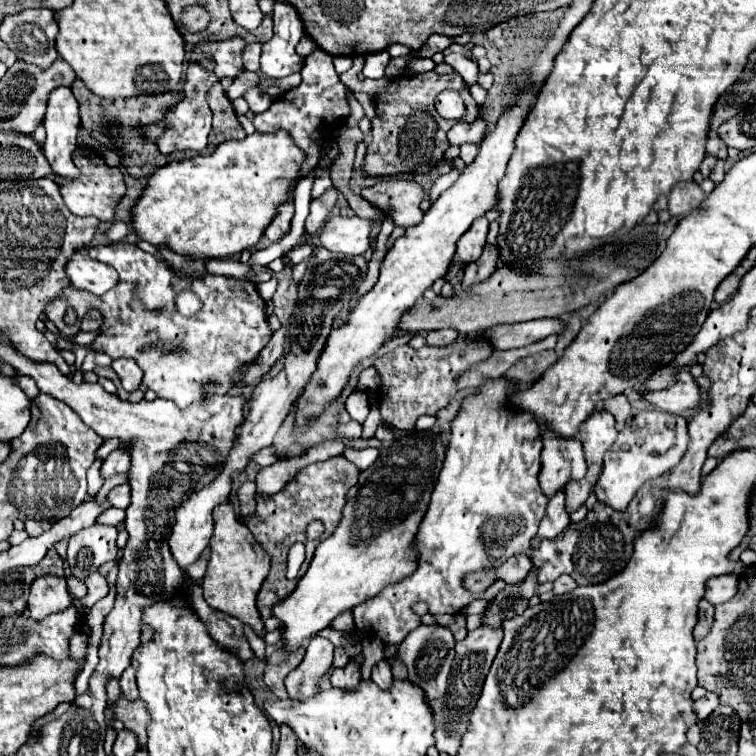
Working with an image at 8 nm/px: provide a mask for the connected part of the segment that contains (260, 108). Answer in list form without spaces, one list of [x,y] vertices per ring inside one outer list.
[[[250,89],[244,93],[244,97],[246,97],[246,101],[254,113],[264,113],[274,103],[274,99],[270,95],[262,93],[260,89]]]

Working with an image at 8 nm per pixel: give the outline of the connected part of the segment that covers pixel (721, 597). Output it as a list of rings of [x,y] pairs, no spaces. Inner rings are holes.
[[[734,573],[712,577],[706,583],[704,599],[710,601],[712,605],[720,605],[720,603],[724,603],[736,595],[736,587],[738,587],[738,577]]]

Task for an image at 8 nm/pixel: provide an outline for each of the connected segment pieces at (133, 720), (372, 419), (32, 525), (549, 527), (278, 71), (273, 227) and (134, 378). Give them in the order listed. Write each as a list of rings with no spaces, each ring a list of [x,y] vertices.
[[[120,695],[118,701],[110,705],[110,711],[114,713],[114,719],[124,723],[124,729],[136,731],[138,747],[140,749],[146,747],[146,741],[148,741],[146,729],[150,723],[150,715],[148,715],[148,709],[144,709],[144,701],[142,699],[130,701],[126,695]]]
[[[372,407],[372,409],[370,409],[370,415],[366,417],[366,421],[364,421],[364,425],[362,425],[362,437],[364,437],[364,439],[374,437],[374,433],[376,433],[376,429],[378,429],[380,423],[382,423],[380,411],[378,411],[376,407]]]
[[[24,521],[26,523],[26,531],[30,533],[30,537],[36,537],[36,535],[40,535],[40,533],[44,533],[46,529],[50,529],[52,527],[52,523],[48,523],[48,521],[44,521],[44,523],[40,523],[40,521]]]
[[[560,491],[548,501],[546,515],[540,523],[536,539],[532,539],[532,543],[530,543],[530,549],[536,549],[544,539],[556,539],[568,525],[570,525],[570,519],[564,509],[564,493]]]
[[[284,1],[274,3],[272,17],[274,37],[262,47],[260,71],[278,79],[302,69],[302,57],[294,51],[294,47],[304,37],[304,23],[298,11]]]
[[[290,193],[290,199],[280,207],[278,215],[276,215],[274,221],[266,227],[264,235],[266,235],[270,241],[280,241],[280,239],[290,231],[292,215],[294,215],[294,203],[292,203],[292,193]]]
[[[114,359],[110,367],[118,373],[118,377],[122,381],[122,387],[126,391],[136,391],[138,389],[138,385],[142,381],[142,369],[136,365],[134,359]]]

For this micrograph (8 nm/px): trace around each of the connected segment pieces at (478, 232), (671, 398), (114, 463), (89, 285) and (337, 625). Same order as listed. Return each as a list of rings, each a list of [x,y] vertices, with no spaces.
[[[480,217],[472,223],[472,227],[458,239],[458,261],[460,263],[472,263],[476,261],[486,245],[486,235],[488,235],[488,219]]]
[[[682,369],[678,373],[678,381],[674,387],[664,391],[644,393],[644,399],[660,407],[662,411],[678,415],[686,415],[688,411],[698,411],[702,405],[700,387],[688,369]]]
[[[118,447],[118,449],[112,451],[112,453],[106,457],[106,461],[102,463],[100,475],[102,475],[102,479],[110,479],[110,477],[114,477],[114,475],[124,475],[124,473],[128,473],[128,469],[130,469],[130,453],[128,453],[128,449]]]
[[[84,253],[72,255],[66,265],[66,273],[76,289],[84,289],[94,295],[104,295],[118,283],[114,267],[108,267],[106,263],[100,263]]]
[[[346,611],[346,613],[338,615],[338,617],[336,617],[334,621],[332,621],[330,629],[334,629],[334,631],[340,631],[340,633],[348,633],[350,629],[354,629],[354,619],[352,619],[352,611]]]

